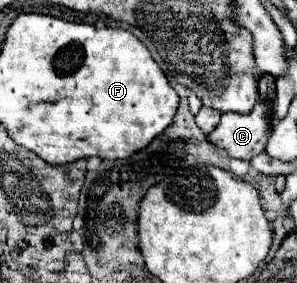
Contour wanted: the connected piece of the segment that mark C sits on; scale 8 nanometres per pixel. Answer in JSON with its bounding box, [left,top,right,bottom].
[207,101,273,159]

